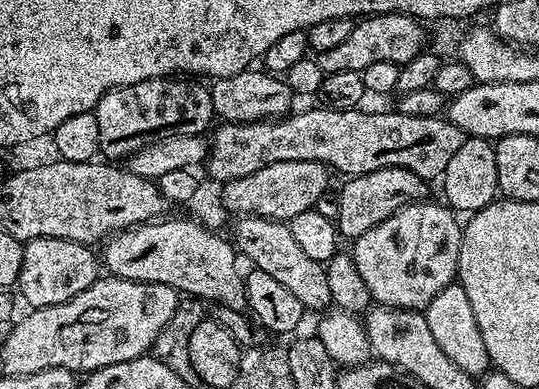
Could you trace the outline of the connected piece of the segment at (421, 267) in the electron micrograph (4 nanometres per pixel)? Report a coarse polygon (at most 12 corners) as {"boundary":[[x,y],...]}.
{"boundary":[[415,201],[353,242],[371,298],[425,310],[455,284],[463,226]]}

